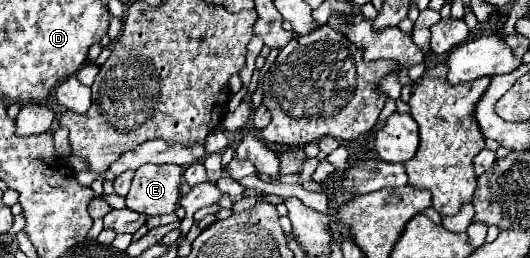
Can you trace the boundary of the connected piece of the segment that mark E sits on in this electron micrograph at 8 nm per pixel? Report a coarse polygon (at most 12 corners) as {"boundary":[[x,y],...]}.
{"boundary":[[143,165],[125,203],[143,215],[173,213],[179,165]]}

